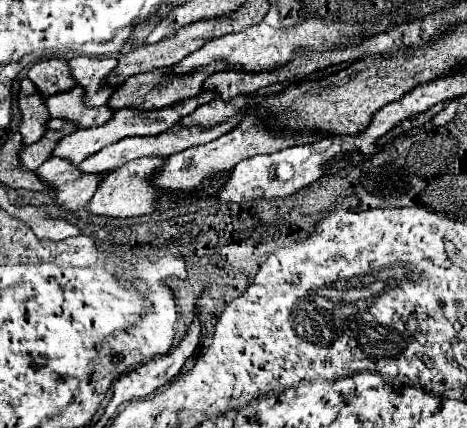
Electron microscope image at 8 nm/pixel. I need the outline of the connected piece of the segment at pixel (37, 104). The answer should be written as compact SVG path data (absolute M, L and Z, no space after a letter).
M29 83L29 93L21 93L21 123L19 123L19 133L23 137L23 145L35 143L43 131L45 123L49 121L49 115L45 115L45 99L37 95L37 89Z

